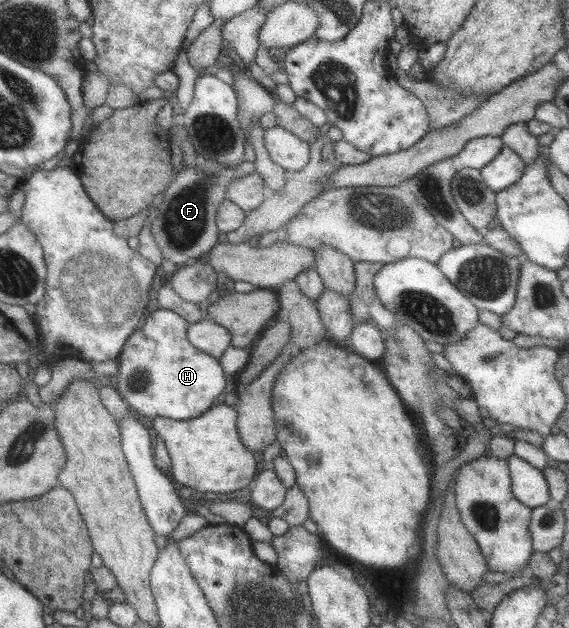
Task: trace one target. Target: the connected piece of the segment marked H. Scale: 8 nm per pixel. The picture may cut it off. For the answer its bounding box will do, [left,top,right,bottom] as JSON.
[114,307,228,420]

